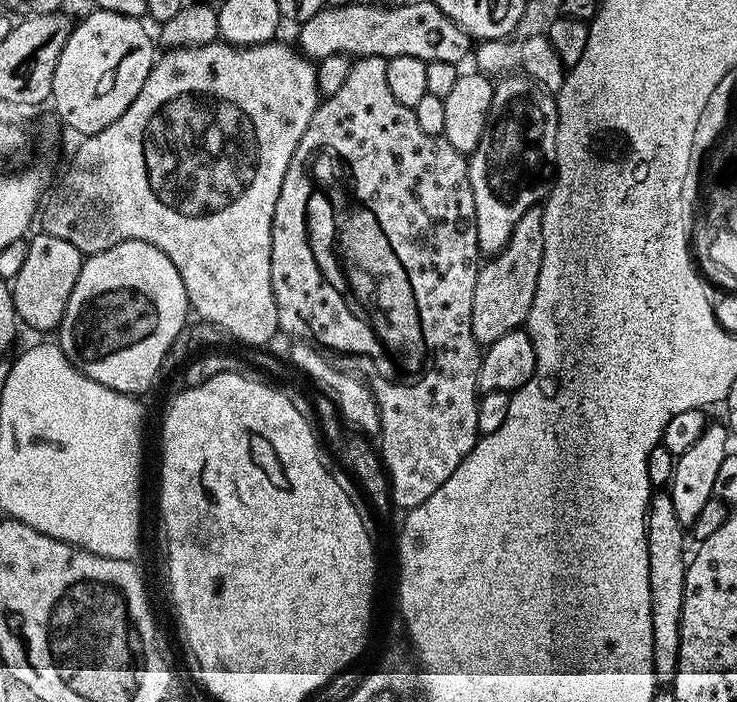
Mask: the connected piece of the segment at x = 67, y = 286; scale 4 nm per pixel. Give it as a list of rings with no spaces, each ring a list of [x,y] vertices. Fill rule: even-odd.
[[[43,231],[31,237],[28,240],[26,262],[10,282],[19,323],[29,324],[40,332],[59,329],[70,290],[74,290],[74,282],[78,282],[78,274],[84,262],[85,257],[63,238],[54,238]]]

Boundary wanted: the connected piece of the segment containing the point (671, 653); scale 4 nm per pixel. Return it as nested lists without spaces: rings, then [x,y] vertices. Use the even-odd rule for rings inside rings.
[[[653,491],[646,514],[646,554],[650,554],[650,630],[654,630],[654,674],[660,686],[671,685],[678,670],[682,602],[688,569],[684,536],[686,540],[686,526],[678,522],[671,491]]]

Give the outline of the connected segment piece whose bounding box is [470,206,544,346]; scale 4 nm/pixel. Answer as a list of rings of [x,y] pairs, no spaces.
[[[543,207],[526,210],[504,249],[483,261],[476,276],[474,310],[470,314],[470,326],[477,344],[493,344],[502,338],[502,334],[510,334],[527,325],[530,306],[534,306],[534,290],[538,290],[538,270],[542,270],[543,217]]]

